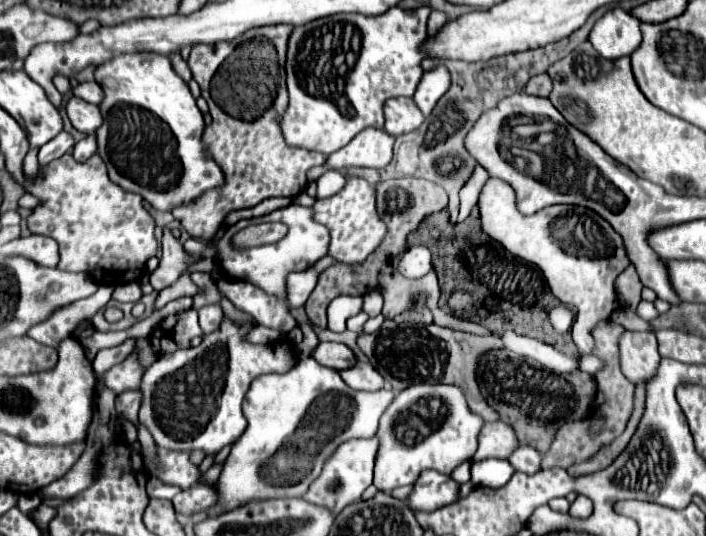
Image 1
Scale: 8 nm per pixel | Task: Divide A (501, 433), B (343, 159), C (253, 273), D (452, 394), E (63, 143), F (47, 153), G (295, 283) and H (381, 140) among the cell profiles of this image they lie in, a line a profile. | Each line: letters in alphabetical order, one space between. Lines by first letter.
A
B H
C
D
E F
G

